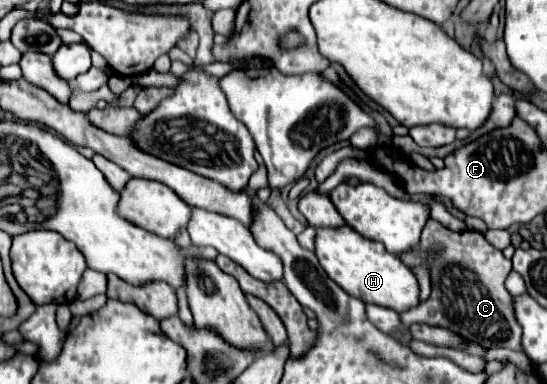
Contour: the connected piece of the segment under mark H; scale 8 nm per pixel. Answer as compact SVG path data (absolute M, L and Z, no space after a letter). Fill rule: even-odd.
M316 228L316 248L314 248L320 266L324 272L348 294L360 298L366 304L378 304L384 308L392 308L394 312L404 312L412 306L418 306L418 282L408 266L404 266L396 256L384 252L384 244L376 244L374 240L364 240L364 236L352 232L352 228Z

